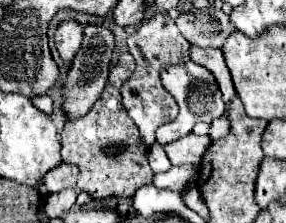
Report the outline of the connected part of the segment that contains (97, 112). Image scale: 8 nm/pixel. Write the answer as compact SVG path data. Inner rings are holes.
M130 53L120 55L118 63L110 69L110 77L108 77L110 85L104 89L100 99L86 113L86 117L68 119L64 123L64 131L62 131L62 159L66 163L74 163L80 169L80 173L78 173L78 189L88 193L94 199L102 199L102 197L132 197L138 187L152 183L152 177L154 177L154 173L152 173L152 169L148 165L148 147L142 143L138 127L134 127L134 121L126 115L126 109L120 103L120 91L118 89L120 89L120 85L126 79L130 79L132 73L134 73L134 59L132 59L132 55Z

